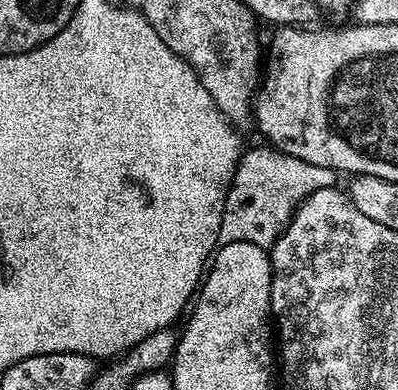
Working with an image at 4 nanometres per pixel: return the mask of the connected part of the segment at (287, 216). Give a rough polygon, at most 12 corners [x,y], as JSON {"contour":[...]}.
{"contour":[[271,146],[241,153],[218,246],[270,250],[335,168]]}

